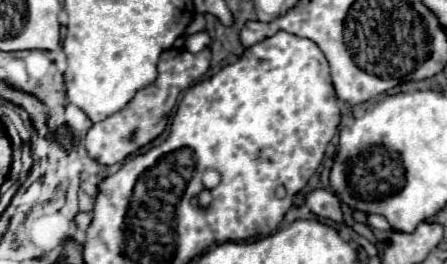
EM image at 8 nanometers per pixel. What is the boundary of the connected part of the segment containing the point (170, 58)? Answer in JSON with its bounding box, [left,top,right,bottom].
[84,49,210,167]

